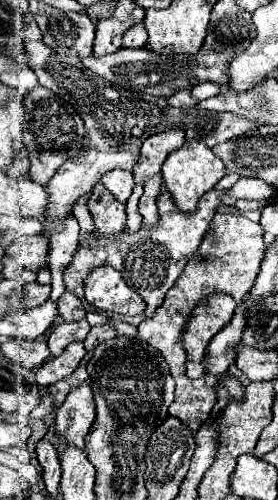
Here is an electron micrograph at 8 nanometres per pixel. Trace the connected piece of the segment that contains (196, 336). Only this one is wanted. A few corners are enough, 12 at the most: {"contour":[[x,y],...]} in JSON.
{"contour":[[209,296],[185,324],[187,376],[201,378],[209,340],[231,320],[237,302]]}

